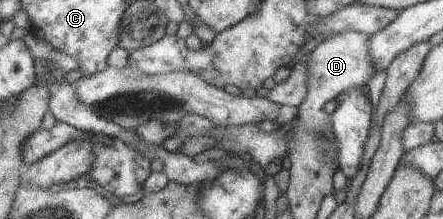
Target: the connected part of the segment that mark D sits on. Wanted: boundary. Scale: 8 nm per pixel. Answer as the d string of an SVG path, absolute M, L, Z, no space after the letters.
M345 31L331 35L322 43L316 45L305 60L307 63L307 94L304 101L297 107L298 116L305 127L319 134L324 132L331 142L331 128L328 114L324 112L323 105L329 99L335 99L342 90L352 86L364 86L375 73L373 61L370 59L369 41L371 35L362 32Z

